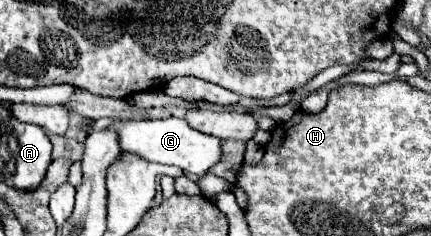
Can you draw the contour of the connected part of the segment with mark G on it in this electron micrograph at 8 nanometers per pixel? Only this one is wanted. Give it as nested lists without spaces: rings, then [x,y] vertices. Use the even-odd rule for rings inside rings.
[[[183,118],[141,120],[141,122],[115,120],[109,128],[117,130],[123,152],[129,150],[133,154],[141,154],[141,158],[147,158],[149,162],[173,164],[173,166],[179,166],[183,172],[201,176],[201,174],[207,174],[209,168],[221,160],[221,140],[193,130]]]

